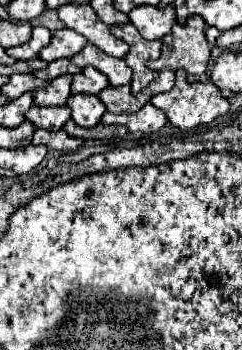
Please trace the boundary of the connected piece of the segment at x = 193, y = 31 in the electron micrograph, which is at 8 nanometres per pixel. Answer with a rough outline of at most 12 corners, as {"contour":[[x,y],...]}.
{"contour":[[192,16],[162,38],[150,70],[184,68],[198,82],[210,60],[206,22]]}

